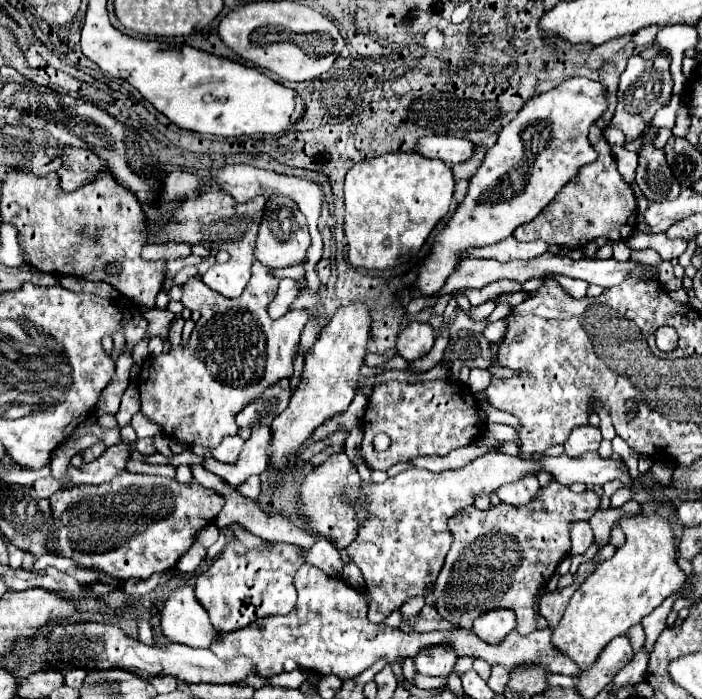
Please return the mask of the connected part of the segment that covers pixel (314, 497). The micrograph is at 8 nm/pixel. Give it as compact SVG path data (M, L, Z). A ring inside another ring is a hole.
M346 452L332 454L324 464L314 468L304 482L300 484L300 504L298 504L298 516L310 524L310 528L318 530L320 534L326 534L332 538L336 548L346 548L358 534L360 520L356 516L354 504L344 498L346 486L360 486L360 474L352 460L348 460ZM346 514L346 522L340 522Z

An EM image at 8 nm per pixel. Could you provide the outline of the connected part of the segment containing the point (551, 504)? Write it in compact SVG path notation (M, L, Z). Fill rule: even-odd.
M550 480L548 486L542 488L542 492L530 500L528 504L522 506L508 506L508 504L498 504L490 506L488 510L478 510L476 506L468 506L460 510L456 516L450 518L450 532L454 536L450 552L444 560L444 566L434 580L432 588L428 588L436 604L434 608L438 614L446 620L458 620L454 622L456 628L466 628L472 630L473 622L482 616L484 612L490 612L498 608L496 604L500 602L502 608L514 610L516 614L516 630L520 634L530 634L534 632L538 612L534 610L538 592L544 588L544 584L550 580L550 576L556 572L560 560L570 552L570 532L568 524L570 520L590 520L592 514L598 510L600 498L596 496L594 490L586 492L572 492L568 486L560 484L558 480Z

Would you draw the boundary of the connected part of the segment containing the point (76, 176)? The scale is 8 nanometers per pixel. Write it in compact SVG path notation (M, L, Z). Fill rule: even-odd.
M48 146L46 154L50 160L58 160L60 168L58 168L58 176L60 176L60 188L64 192L74 192L80 188L80 184L92 182L96 178L96 174L100 172L108 172L106 164L92 154L90 150L82 150L82 148L56 148L56 146Z

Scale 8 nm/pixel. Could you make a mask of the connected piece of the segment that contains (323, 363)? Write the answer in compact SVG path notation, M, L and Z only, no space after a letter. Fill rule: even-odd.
M358 302L352 306L338 308L332 320L324 326L318 342L306 356L306 366L298 392L292 394L288 408L272 422L272 468L278 472L278 476L268 482L268 490L280 490L284 486L284 470L298 454L298 446L314 432L314 428L318 428L334 414L344 412L352 402L358 388L360 368L364 366L366 358L370 324L370 308L364 302Z

